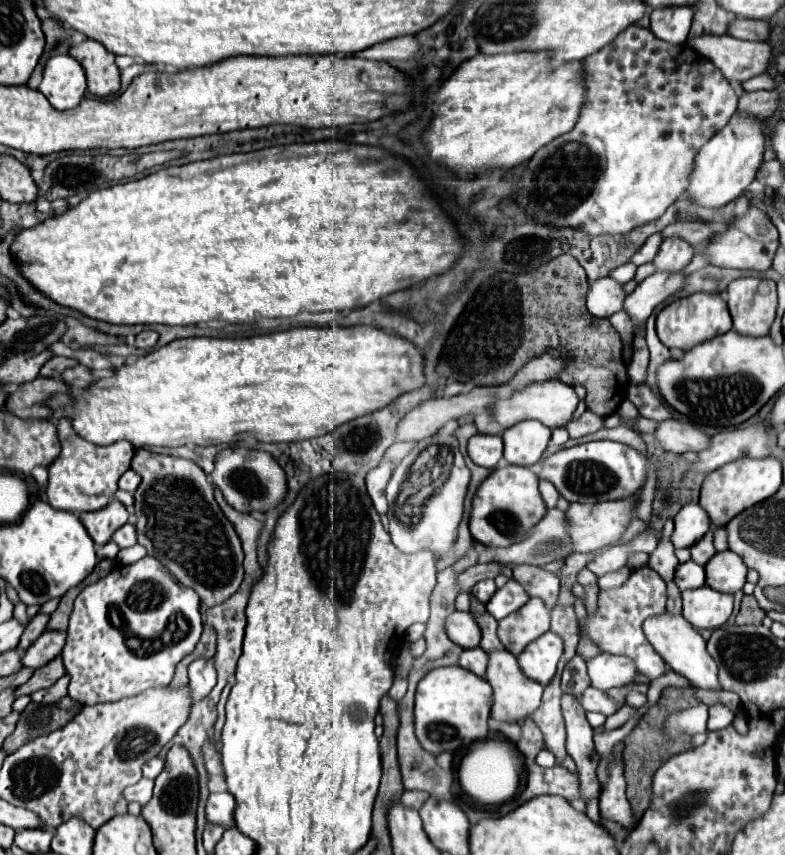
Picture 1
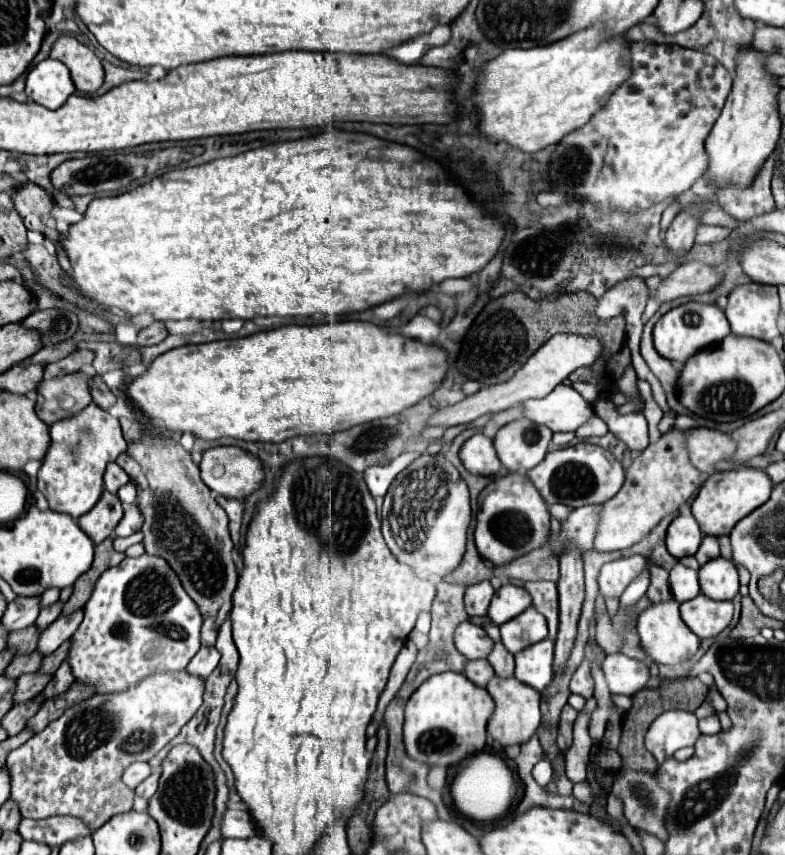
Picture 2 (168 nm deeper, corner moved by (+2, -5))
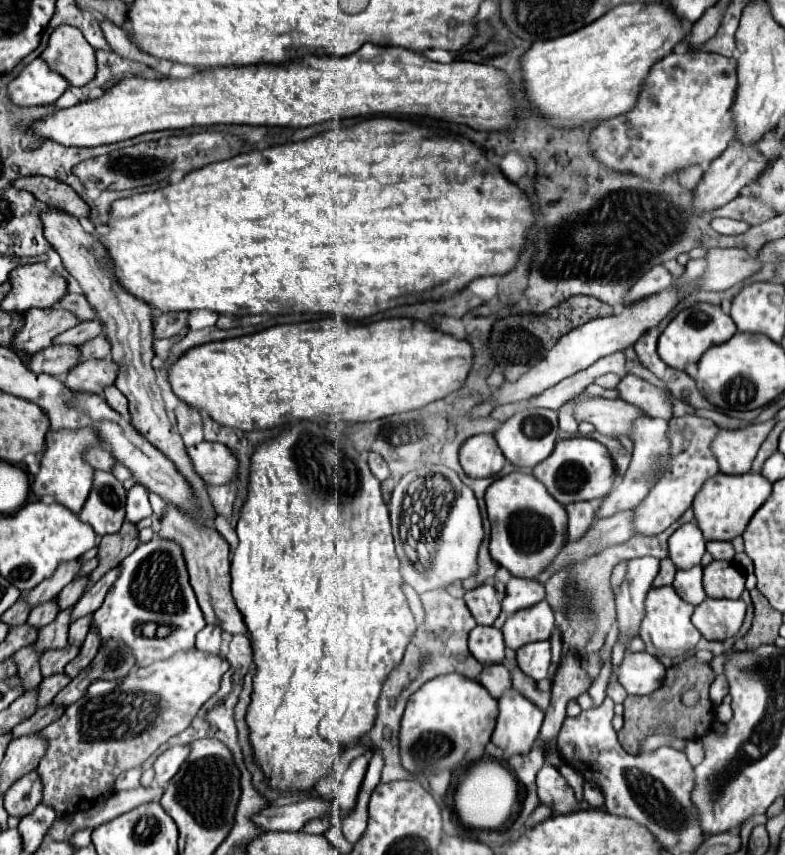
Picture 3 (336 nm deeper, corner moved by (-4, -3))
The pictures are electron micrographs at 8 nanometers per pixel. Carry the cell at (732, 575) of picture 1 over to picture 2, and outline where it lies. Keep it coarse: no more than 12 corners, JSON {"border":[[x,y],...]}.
{"border":[[718,557],[700,567],[700,591],[714,599],[738,593],[738,571]]}

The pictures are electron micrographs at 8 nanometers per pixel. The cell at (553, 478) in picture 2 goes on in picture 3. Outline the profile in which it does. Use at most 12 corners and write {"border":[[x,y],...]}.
{"border":[[560,441],[534,467],[558,503],[606,497],[616,481],[608,449]]}

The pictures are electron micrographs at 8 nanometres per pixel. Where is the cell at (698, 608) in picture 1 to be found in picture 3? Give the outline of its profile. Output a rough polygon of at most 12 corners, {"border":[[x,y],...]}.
{"border":[[704,599],[692,623],[710,641],[734,637],[742,599]]}

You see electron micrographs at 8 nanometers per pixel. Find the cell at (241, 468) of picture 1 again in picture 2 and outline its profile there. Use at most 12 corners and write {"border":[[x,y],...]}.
{"border":[[240,447],[202,453],[202,481],[218,495],[248,497],[264,481]]}

